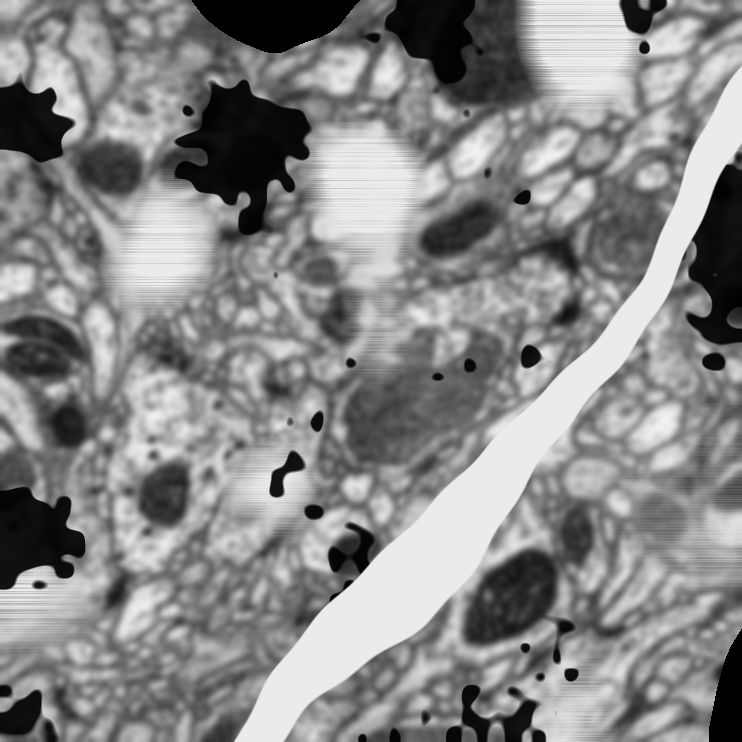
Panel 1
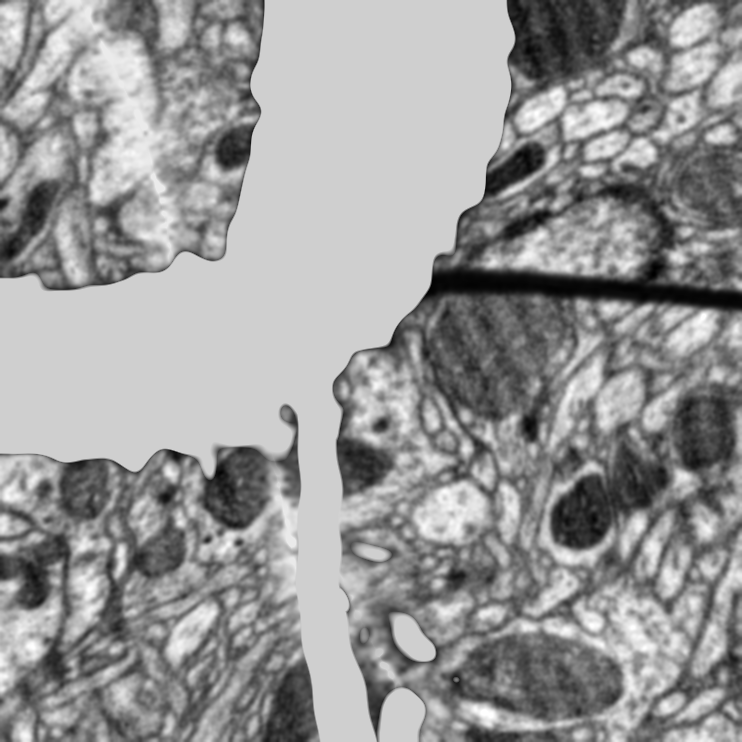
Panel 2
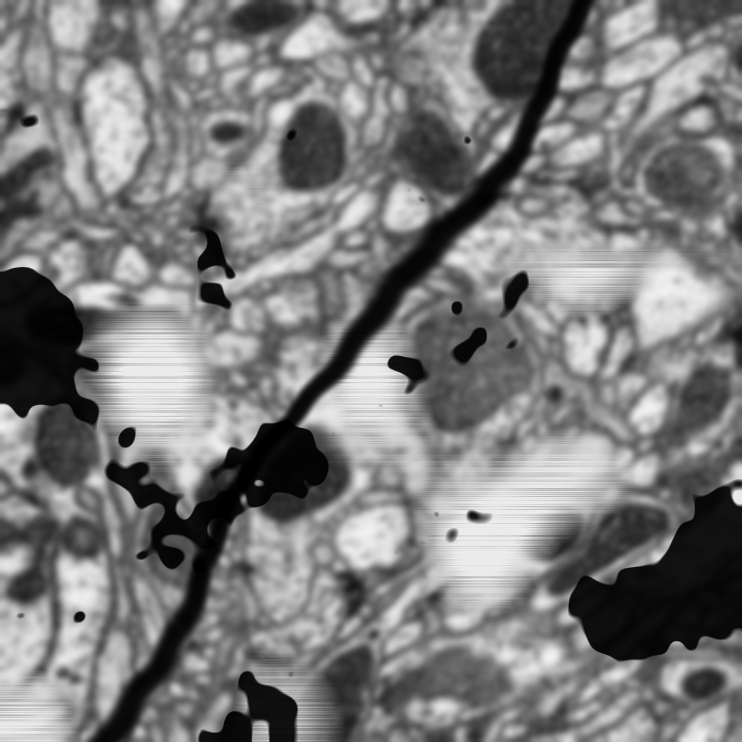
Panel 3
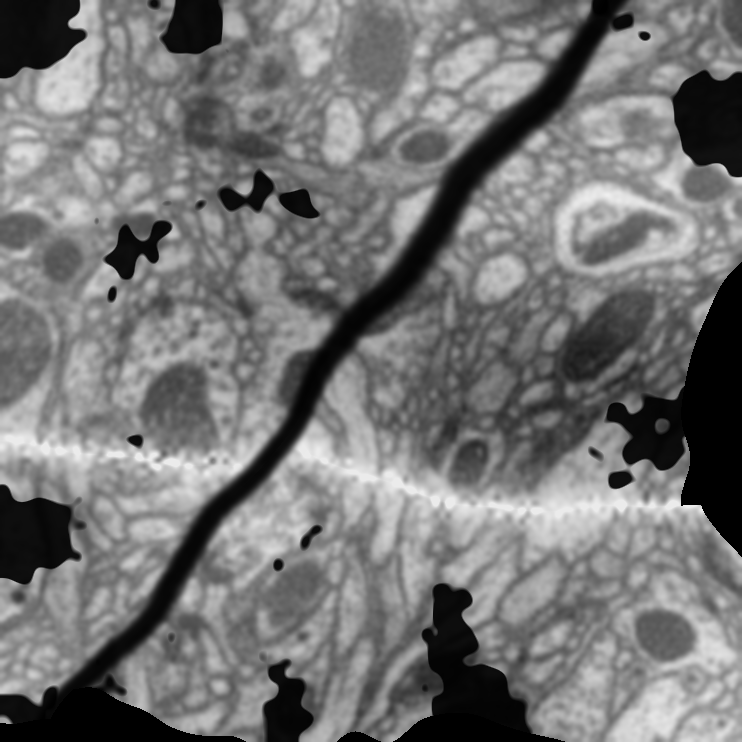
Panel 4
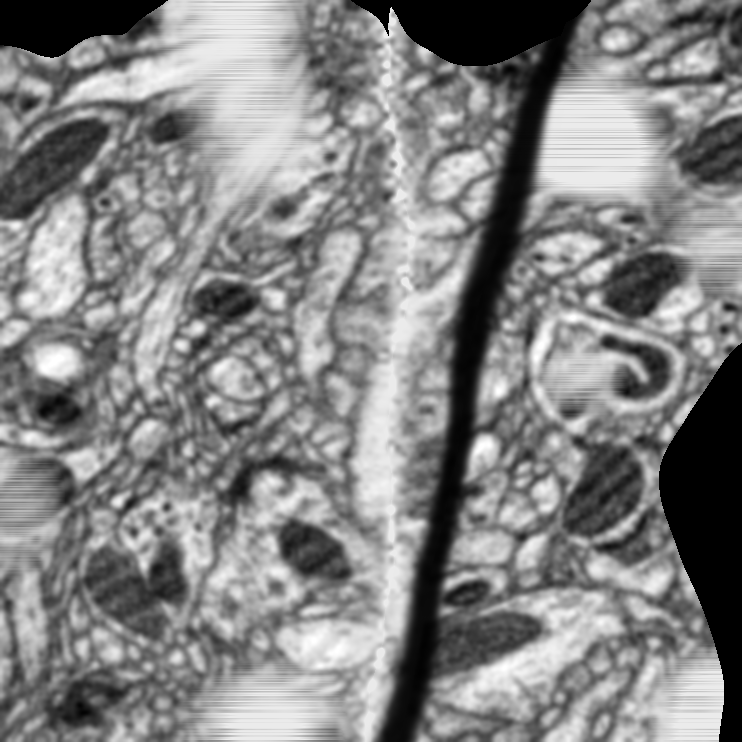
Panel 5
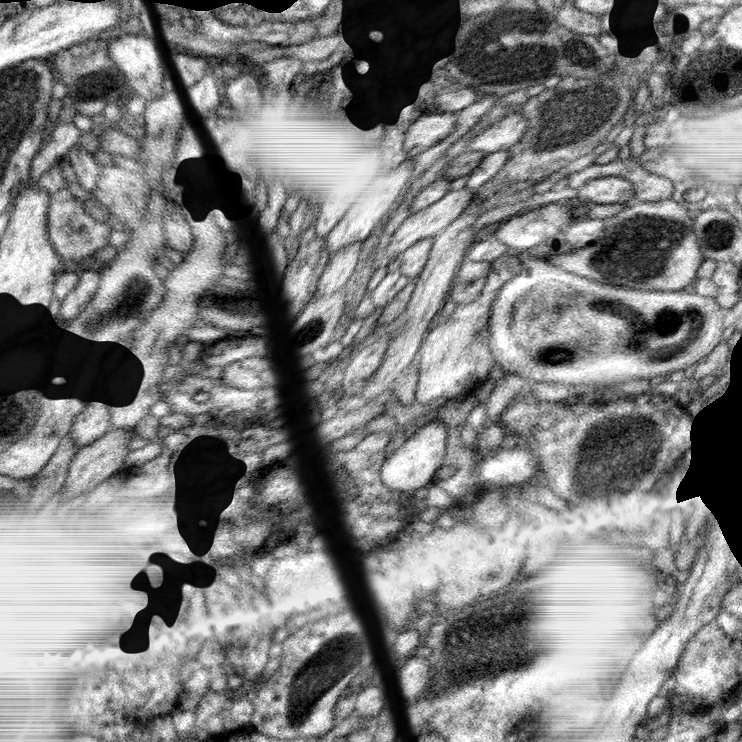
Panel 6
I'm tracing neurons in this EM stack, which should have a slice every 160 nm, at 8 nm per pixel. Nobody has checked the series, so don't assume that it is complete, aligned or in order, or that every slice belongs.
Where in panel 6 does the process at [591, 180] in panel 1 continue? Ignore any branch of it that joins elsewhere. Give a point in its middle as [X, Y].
[436, 218]

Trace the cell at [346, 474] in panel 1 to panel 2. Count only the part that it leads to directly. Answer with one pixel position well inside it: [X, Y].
[484, 470]

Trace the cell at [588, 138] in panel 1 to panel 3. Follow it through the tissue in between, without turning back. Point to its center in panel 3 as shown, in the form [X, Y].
[588, 106]

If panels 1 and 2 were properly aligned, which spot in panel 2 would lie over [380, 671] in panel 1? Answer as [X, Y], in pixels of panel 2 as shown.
[477, 591]

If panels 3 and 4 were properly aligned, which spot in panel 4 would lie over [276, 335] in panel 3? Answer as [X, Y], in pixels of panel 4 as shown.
[243, 236]

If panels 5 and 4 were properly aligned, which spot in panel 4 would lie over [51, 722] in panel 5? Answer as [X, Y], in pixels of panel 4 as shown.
[90, 593]

